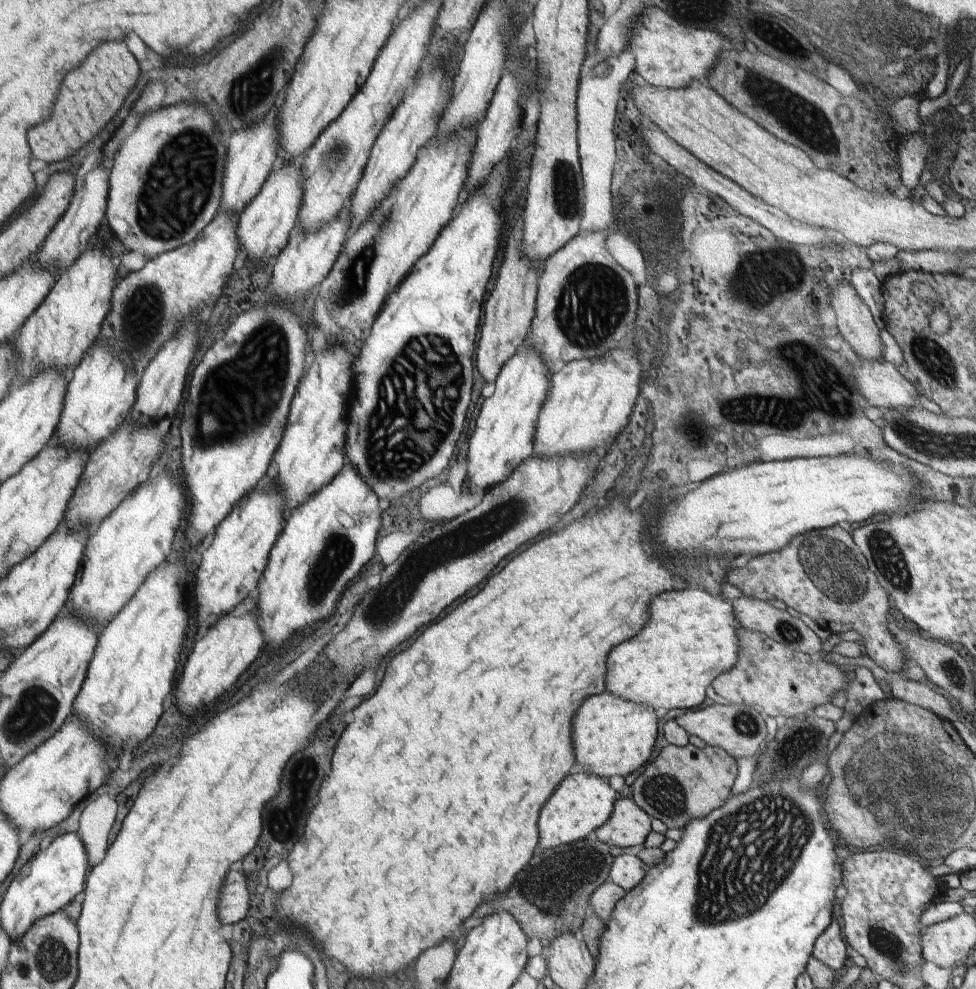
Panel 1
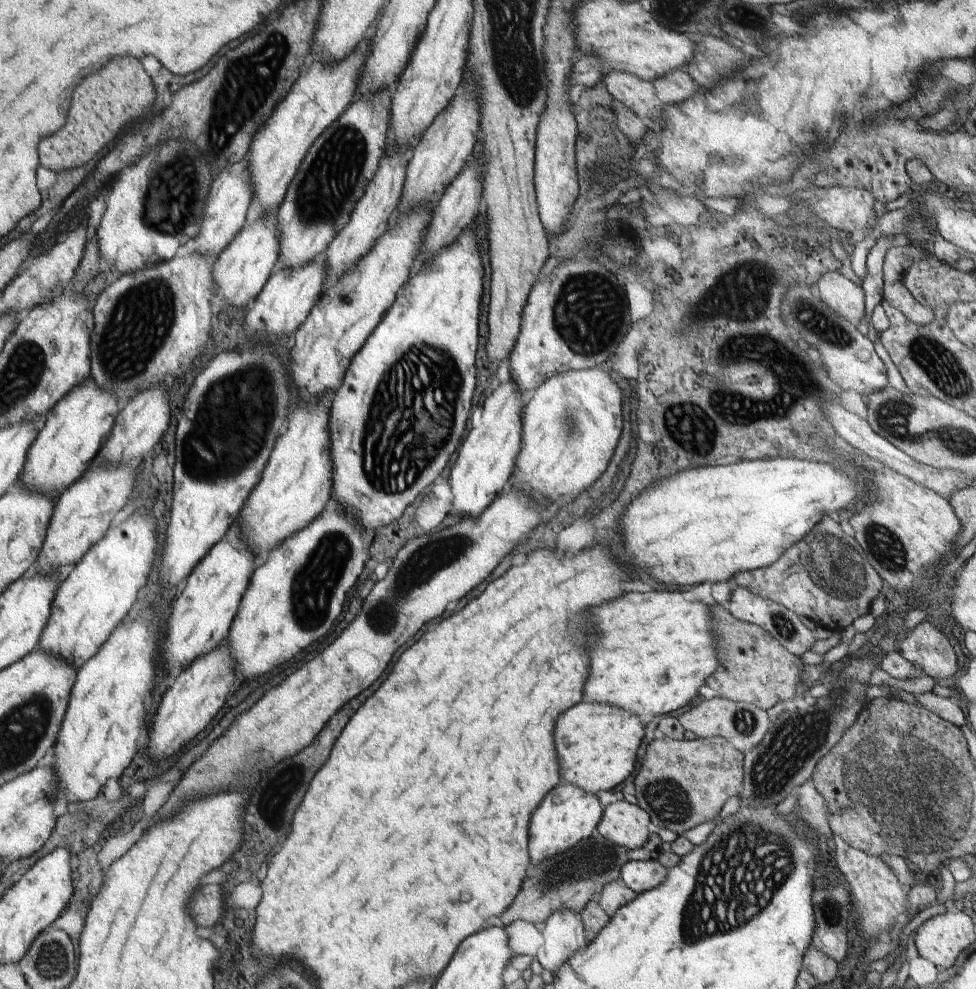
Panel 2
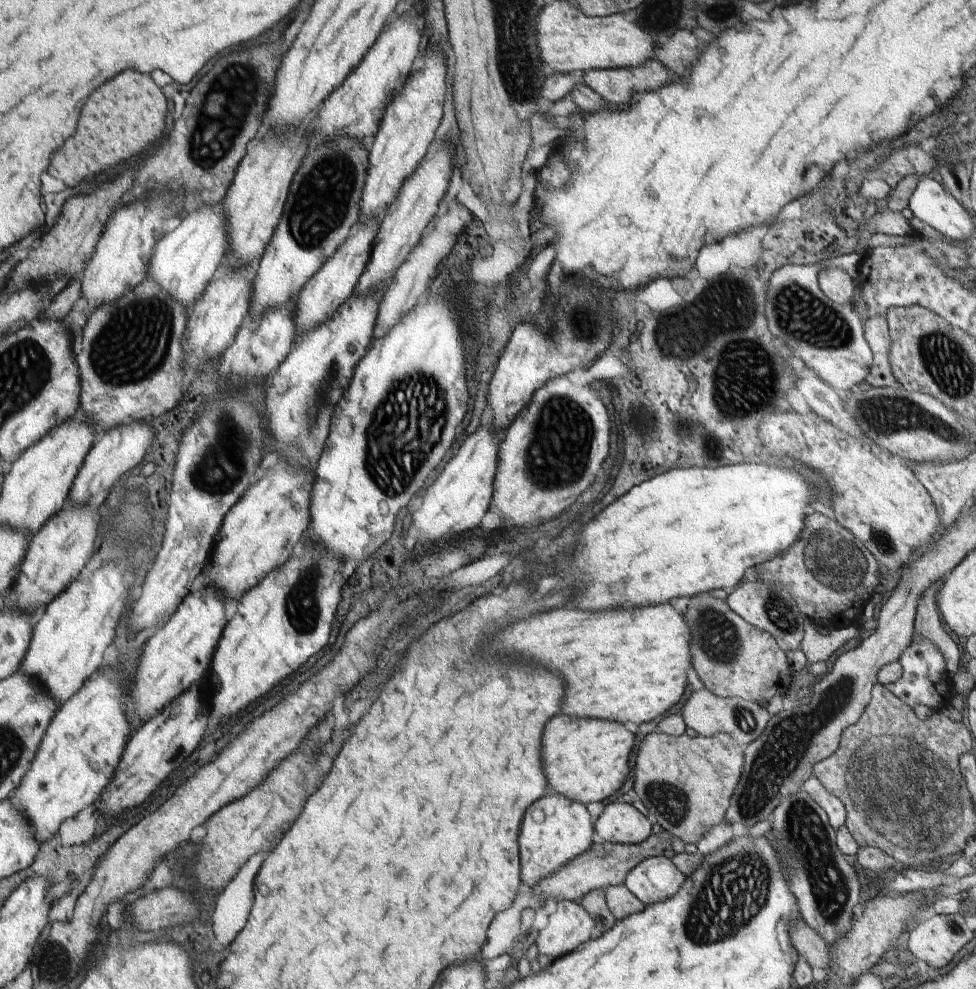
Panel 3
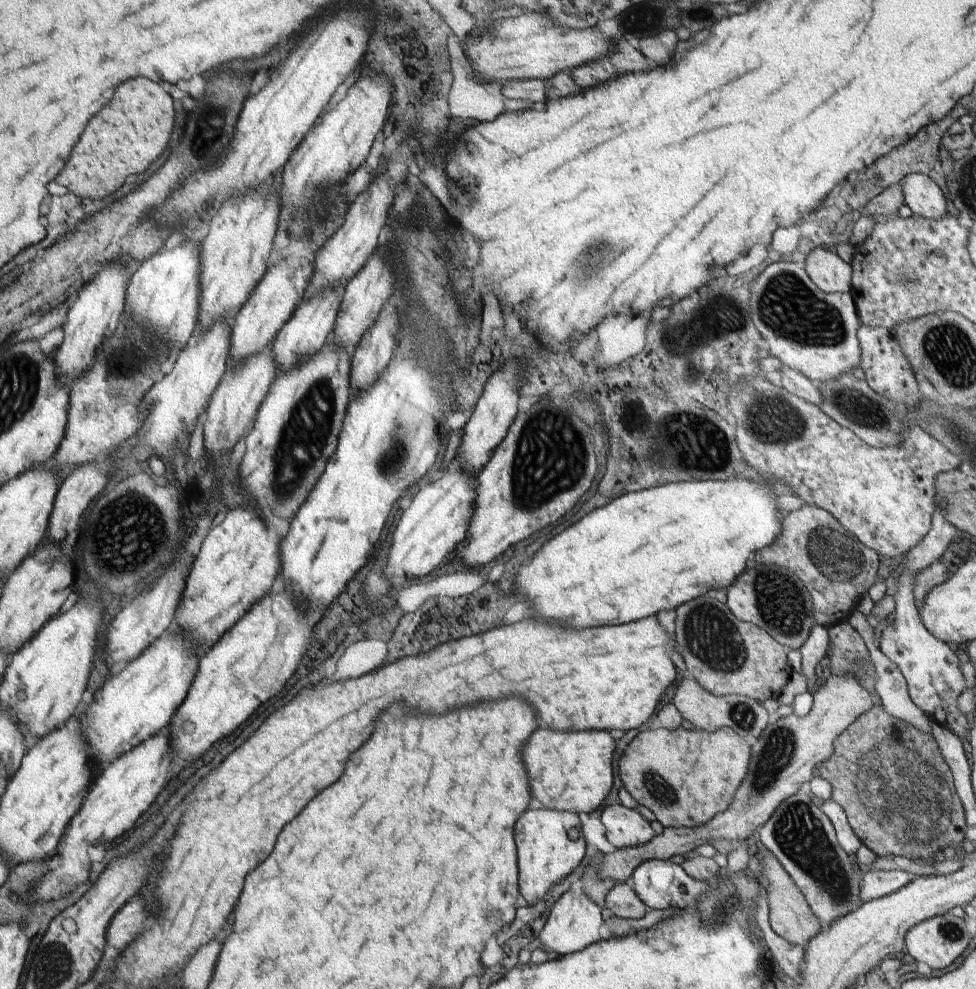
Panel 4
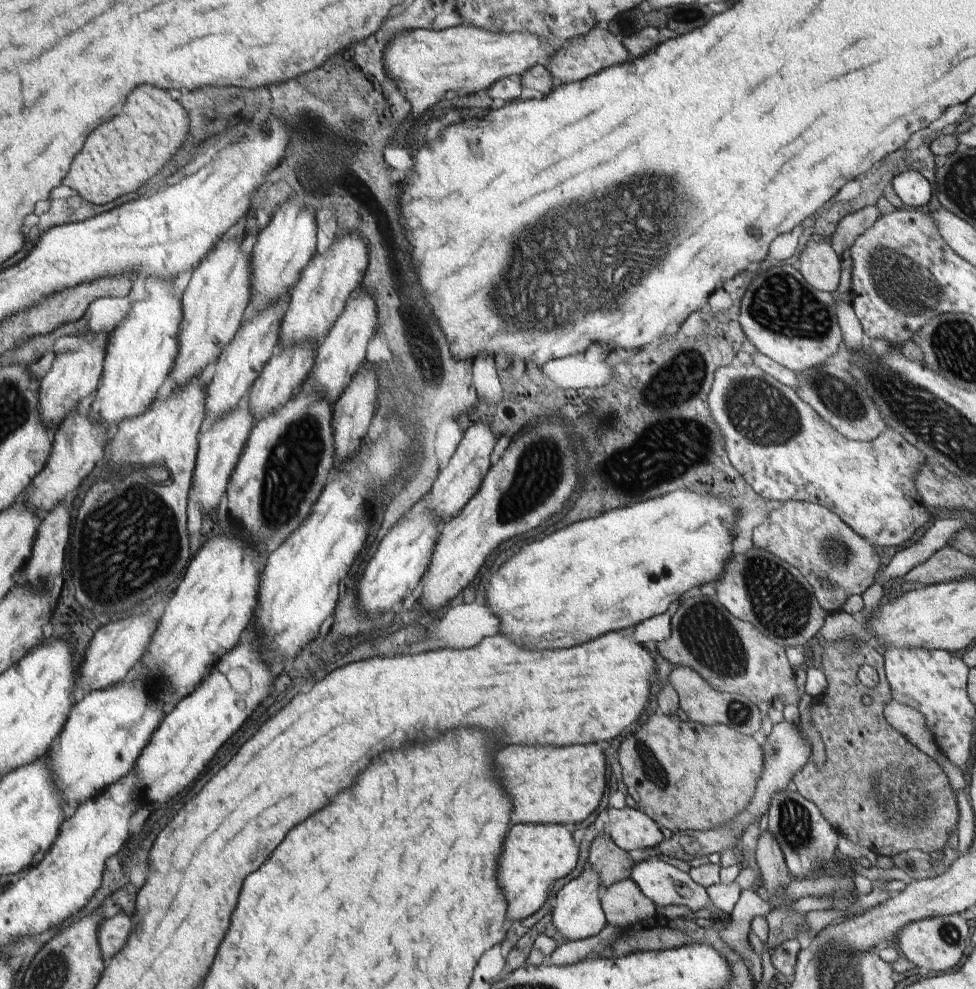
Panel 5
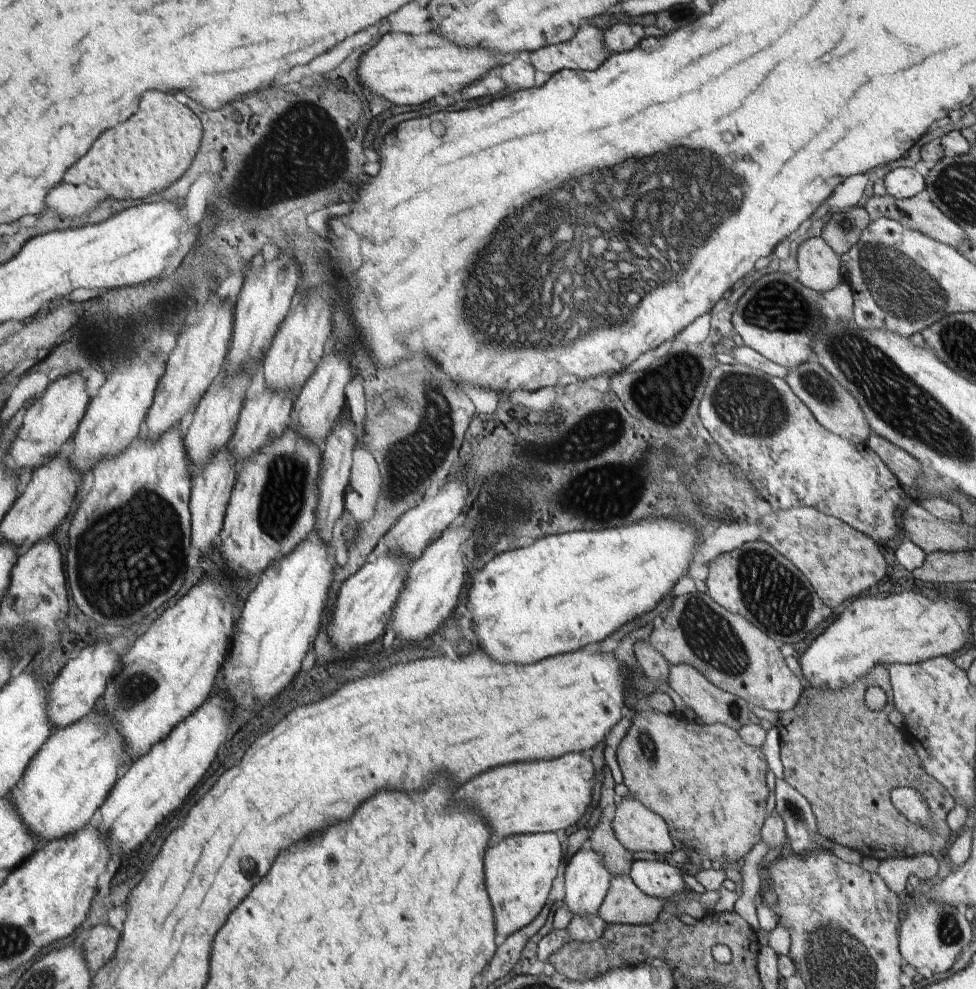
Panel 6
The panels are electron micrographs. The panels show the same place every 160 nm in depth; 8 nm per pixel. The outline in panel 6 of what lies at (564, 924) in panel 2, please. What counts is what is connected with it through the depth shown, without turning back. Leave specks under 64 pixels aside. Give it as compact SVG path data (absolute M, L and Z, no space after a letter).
M584 845L569 859L565 870L565 898L562 905L568 906L573 914L597 914L611 885L611 872L606 868L604 855L592 846Z

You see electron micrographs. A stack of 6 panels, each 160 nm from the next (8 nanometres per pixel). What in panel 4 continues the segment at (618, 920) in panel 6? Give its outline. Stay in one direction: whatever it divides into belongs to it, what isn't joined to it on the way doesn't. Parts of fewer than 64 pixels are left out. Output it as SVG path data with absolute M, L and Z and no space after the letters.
M616 883L606 895L605 906L620 918L642 918L648 912L644 901L627 883Z

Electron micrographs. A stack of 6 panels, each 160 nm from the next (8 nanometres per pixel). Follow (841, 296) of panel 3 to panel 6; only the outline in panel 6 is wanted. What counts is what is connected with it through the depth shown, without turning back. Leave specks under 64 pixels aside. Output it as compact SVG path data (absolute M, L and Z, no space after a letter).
M822 237L809 238L801 244L797 264L798 282L819 294L845 279L840 256Z

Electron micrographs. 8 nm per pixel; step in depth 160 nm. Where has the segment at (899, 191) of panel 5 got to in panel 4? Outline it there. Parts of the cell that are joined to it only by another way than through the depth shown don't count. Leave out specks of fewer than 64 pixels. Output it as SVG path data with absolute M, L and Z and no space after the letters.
M910 173L900 184L905 204L911 208L913 214L932 220L948 214L946 198L930 176L924 173Z

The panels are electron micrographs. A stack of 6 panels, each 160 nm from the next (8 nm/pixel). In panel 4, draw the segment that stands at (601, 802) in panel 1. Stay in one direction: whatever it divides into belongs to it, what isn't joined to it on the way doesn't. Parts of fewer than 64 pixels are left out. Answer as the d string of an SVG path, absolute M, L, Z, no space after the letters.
M528 809L515 822L513 835L517 848L519 893L530 906L542 900L554 883L566 878L583 862L587 846L578 813Z

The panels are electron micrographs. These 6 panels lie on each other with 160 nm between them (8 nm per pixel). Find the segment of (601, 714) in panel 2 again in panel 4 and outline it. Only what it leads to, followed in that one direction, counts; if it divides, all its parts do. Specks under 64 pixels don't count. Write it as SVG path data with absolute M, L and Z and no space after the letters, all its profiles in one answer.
M536 730L522 750L522 760L528 770L529 791L532 800L540 802L544 809L589 813L600 808L612 788L614 772L615 740L608 731Z

